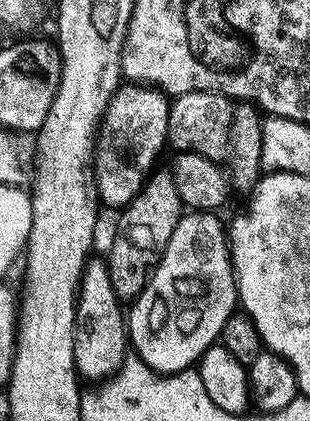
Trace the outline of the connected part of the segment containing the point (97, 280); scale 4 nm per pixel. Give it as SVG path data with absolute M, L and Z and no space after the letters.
M90 261L79 287L77 299L77 325L73 331L75 340L75 364L82 379L90 378L96 384L104 383L120 373L127 359L127 318L121 314L123 302L117 296L108 265L104 261Z

